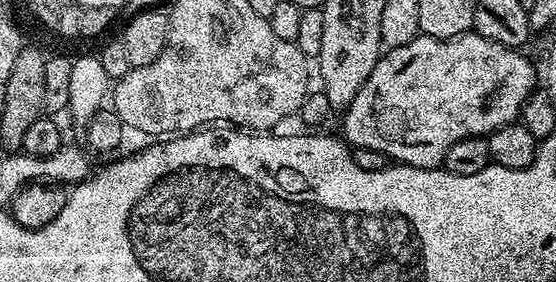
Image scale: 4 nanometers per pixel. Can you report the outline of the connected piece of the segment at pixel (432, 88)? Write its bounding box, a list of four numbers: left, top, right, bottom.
[340,32,538,170]

